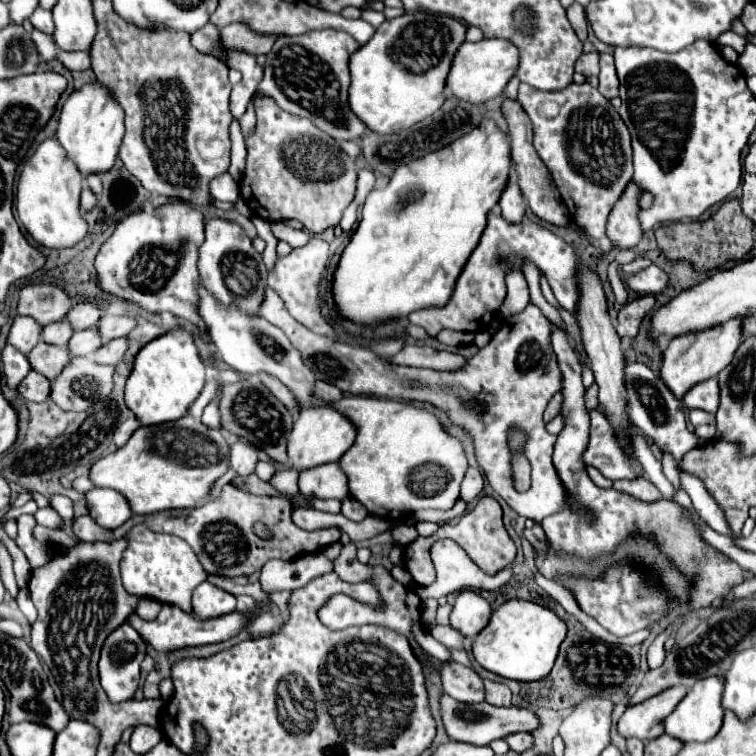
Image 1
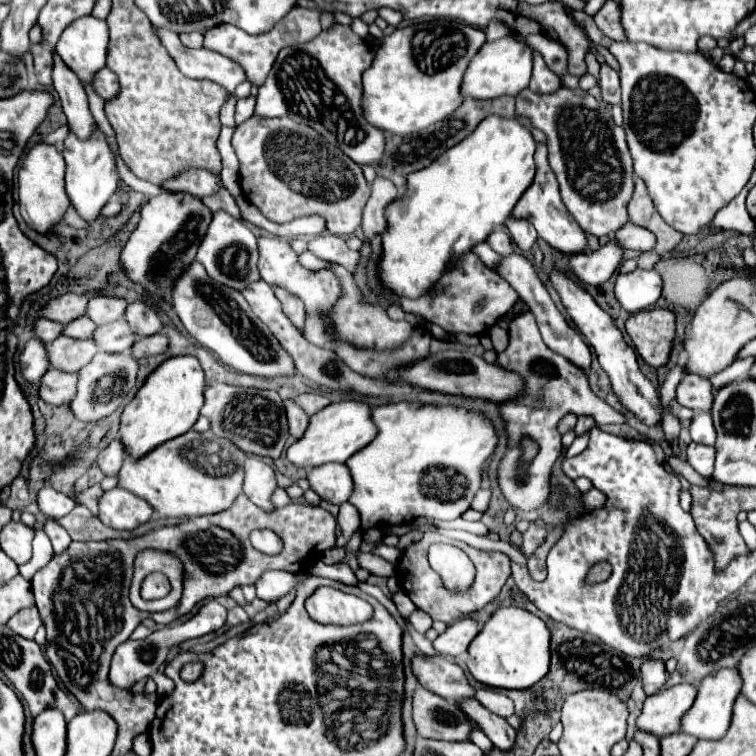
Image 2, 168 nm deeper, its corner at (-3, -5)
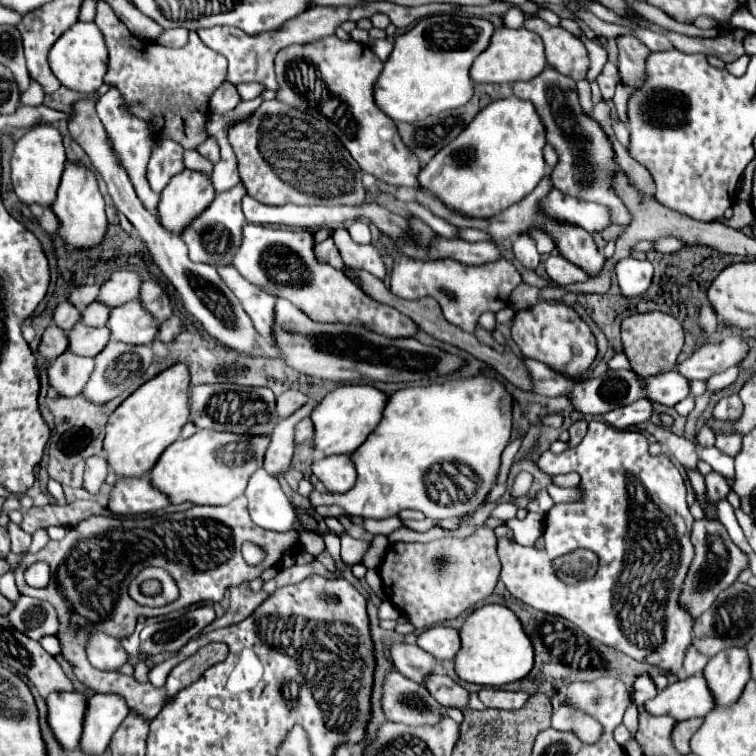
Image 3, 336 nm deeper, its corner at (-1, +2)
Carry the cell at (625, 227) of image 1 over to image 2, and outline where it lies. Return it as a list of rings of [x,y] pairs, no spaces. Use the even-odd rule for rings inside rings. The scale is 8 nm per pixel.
[[[610,238],[610,242],[600,246],[596,252],[570,256],[568,264],[580,284],[584,282],[584,286],[600,286],[614,274],[622,254],[624,250],[614,244],[614,238]]]

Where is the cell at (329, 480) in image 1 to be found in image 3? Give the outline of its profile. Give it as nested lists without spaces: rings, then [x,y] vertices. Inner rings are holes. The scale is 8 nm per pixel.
[[[348,455],[324,457],[312,463],[312,473],[324,483],[330,493],[344,493],[356,483],[356,469]]]

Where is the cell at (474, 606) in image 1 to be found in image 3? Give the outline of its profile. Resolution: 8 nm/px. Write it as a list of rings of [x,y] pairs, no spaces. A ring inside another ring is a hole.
[[[434,625],[418,635],[418,645],[432,653],[438,661],[450,661],[460,649],[460,635],[454,627]]]

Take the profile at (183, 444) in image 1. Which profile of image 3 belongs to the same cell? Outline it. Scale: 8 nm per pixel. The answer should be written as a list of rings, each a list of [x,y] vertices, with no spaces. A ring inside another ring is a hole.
[[[198,429],[192,437],[174,441],[160,455],[160,461],[156,461],[148,477],[152,485],[174,505],[184,501],[190,501],[194,505],[228,505],[244,493],[250,475],[262,467],[268,443],[270,437]]]

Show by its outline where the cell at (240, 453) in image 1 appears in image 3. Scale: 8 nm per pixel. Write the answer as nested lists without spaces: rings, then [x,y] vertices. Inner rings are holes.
[[[258,469],[252,473],[248,487],[248,511],[256,525],[270,531],[288,531],[296,521],[296,513],[288,497],[284,495],[276,477],[272,477],[266,469]]]

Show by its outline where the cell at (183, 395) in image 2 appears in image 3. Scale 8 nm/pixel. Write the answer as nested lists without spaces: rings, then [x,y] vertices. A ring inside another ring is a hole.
[[[174,363],[140,385],[128,399],[118,405],[118,409],[108,419],[104,439],[106,459],[116,475],[142,477],[152,469],[160,453],[180,437],[182,427],[190,421],[188,393],[190,371],[184,363]]]

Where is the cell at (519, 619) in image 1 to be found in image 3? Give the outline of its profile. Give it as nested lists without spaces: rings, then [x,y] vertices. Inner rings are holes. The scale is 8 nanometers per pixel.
[[[484,605],[468,615],[464,625],[460,627],[462,647],[454,657],[456,673],[462,681],[484,685],[484,687],[500,687],[512,681],[524,679],[534,667],[534,649],[528,635],[524,635],[524,627],[520,619],[510,613],[504,605]]]

